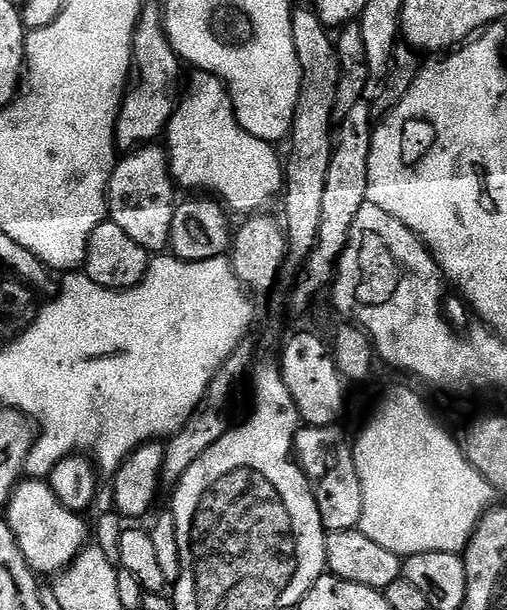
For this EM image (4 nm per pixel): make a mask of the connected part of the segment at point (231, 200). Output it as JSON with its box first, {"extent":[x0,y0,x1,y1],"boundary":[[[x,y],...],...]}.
{"extent":[164,70,284,217],"boundary":[[[195,70],[193,74],[190,88],[187,91],[185,88],[164,132],[170,175],[175,184],[179,188],[187,187],[190,193],[209,193],[223,208],[239,211],[242,217],[269,208],[266,206],[277,191],[279,194],[284,179],[284,163],[274,152],[275,144],[252,137],[238,122],[234,103],[222,80],[208,71]]]}

